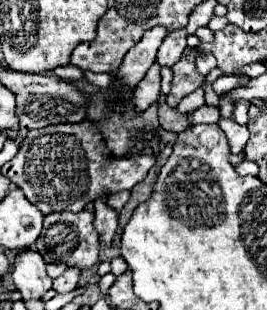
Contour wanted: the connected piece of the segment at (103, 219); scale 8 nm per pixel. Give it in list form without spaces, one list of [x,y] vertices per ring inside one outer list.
[[[99,197],[95,201],[95,229],[99,231],[101,239],[111,245],[113,237],[117,235],[117,211],[109,209],[105,197]]]

